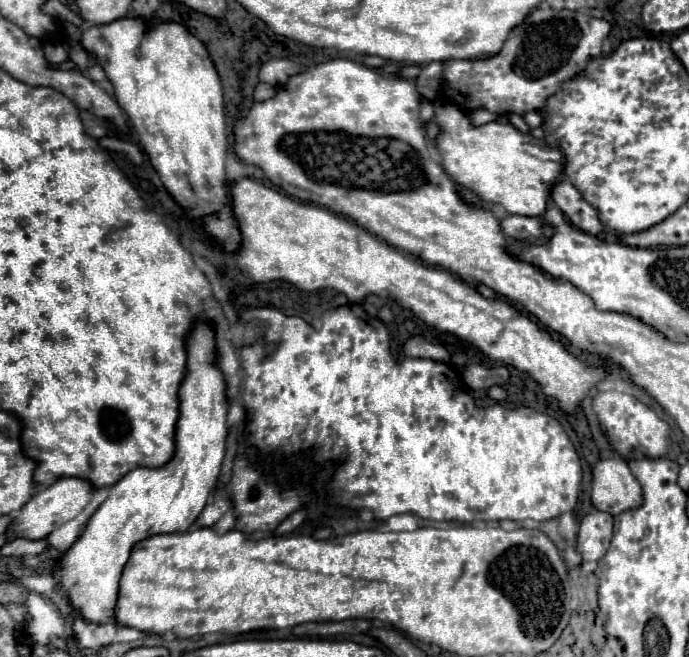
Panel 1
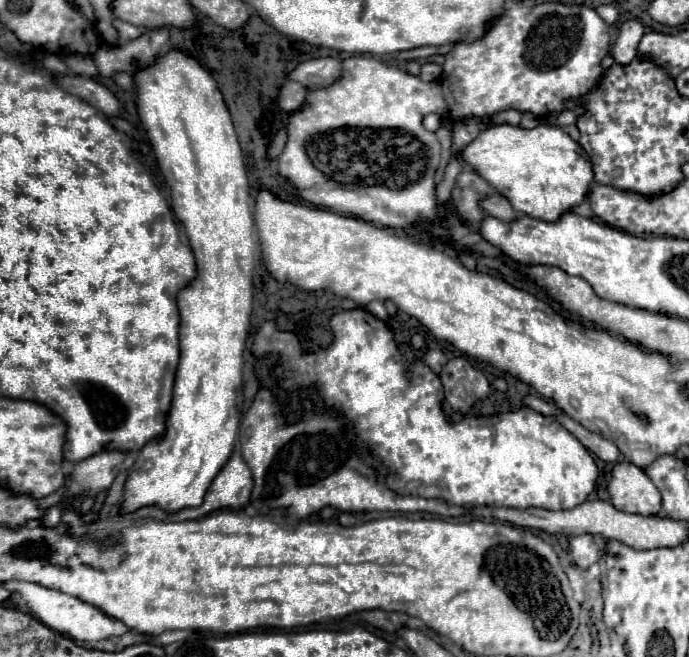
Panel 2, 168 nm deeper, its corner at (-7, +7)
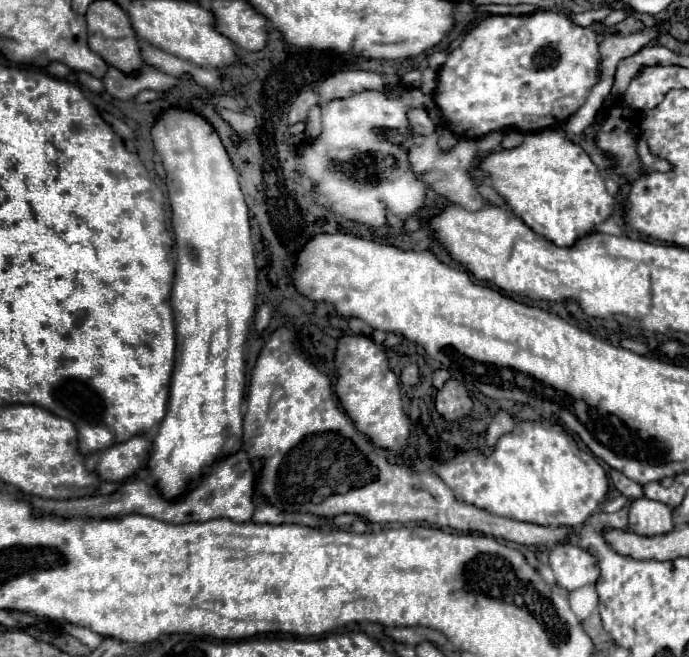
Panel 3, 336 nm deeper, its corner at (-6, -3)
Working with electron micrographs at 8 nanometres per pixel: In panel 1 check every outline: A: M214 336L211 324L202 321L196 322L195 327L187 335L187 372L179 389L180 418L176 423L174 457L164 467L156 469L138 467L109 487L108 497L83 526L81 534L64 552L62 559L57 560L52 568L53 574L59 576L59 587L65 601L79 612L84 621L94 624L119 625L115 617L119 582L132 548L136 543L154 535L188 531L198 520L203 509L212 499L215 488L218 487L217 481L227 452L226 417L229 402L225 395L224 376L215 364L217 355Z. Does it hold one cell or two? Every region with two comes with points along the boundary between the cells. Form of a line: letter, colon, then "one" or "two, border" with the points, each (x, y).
A: one

